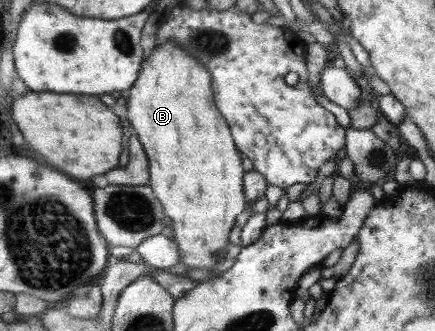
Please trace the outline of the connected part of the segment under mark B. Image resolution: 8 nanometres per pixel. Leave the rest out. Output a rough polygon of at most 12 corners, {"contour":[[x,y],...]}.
{"contour":[[169,39],[123,103],[180,262],[223,262],[245,171]]}

